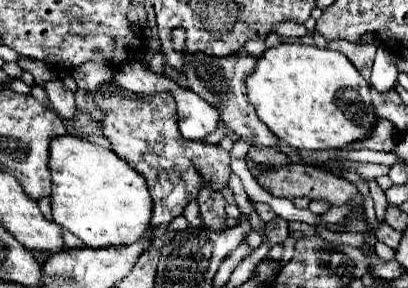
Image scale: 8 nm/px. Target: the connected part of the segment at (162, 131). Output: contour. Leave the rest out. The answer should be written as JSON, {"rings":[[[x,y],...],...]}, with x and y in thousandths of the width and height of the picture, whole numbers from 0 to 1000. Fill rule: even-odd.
{"rings":[[[262,281],[262,295],[282,309],[267,323],[248,323],[243,309],[228,316],[238,372],[257,392],[257,413],[238,420],[238,434],[272,490],[277,531],[311,559],[360,628],[375,691],[375,753],[365,774],[370,795],[409,781],[434,747],[444,747],[463,698],[483,688],[493,649],[517,649],[527,663],[547,663],[556,649],[556,622],[566,608],[561,531],[537,503],[502,490],[453,490],[453,476],[444,476],[434,448],[434,378],[419,323],[336,323],[336,344],[306,344],[297,330],[297,295],[287,295],[282,281]],[[395,594],[419,601],[424,635],[434,635],[434,649],[409,684],[400,670],[400,649],[390,649],[385,635],[385,608]]]}

